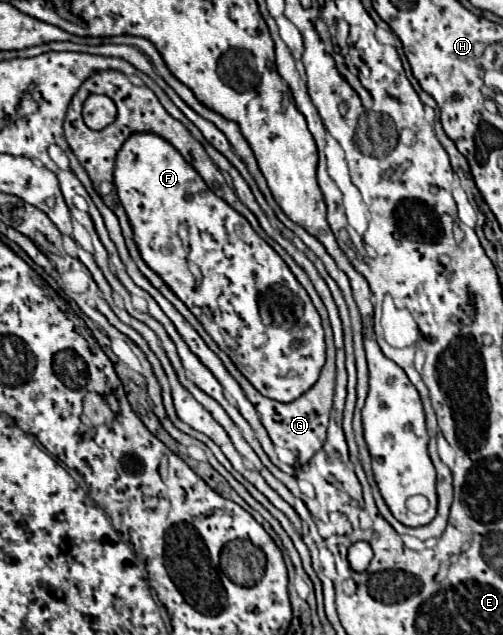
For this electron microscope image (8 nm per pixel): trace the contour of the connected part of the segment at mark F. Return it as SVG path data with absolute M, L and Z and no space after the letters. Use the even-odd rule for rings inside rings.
M136 132L122 144L120 152L116 154L114 186L128 214L134 242L142 254L142 260L188 306L188 310L198 318L198 322L212 336L212 340L230 354L236 368L248 378L248 382L266 398L284 404L294 402L296 398L300 398L300 394L308 392L316 384L326 360L326 344L320 316L308 292L294 278L294 274L274 252L274 248L268 246L252 230L248 220L236 210L232 210L232 206L228 206L224 200L220 200L170 142L152 132ZM180 224L188 226L188 244L178 238ZM188 260L192 260L194 264L202 264L202 284L198 290L194 276L188 270ZM224 336L230 336L236 342L234 352L226 348Z

